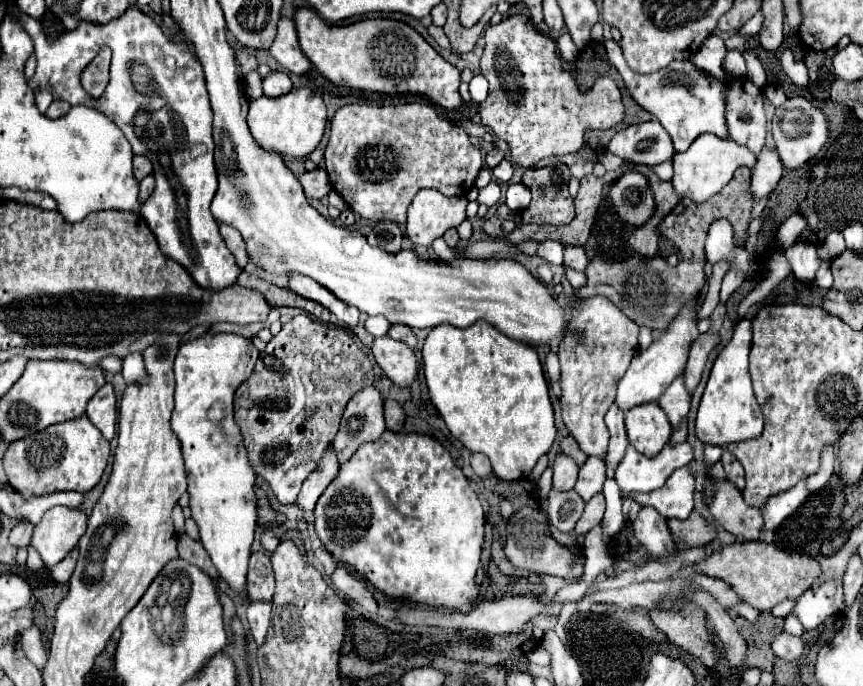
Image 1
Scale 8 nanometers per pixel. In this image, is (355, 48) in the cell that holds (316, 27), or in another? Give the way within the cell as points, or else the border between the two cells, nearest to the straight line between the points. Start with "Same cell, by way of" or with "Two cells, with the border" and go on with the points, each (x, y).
Same cell, by way of (331, 49)

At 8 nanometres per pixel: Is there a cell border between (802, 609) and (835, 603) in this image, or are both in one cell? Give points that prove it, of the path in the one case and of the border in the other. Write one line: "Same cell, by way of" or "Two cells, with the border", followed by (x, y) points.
Same cell, by way of (819, 604)

